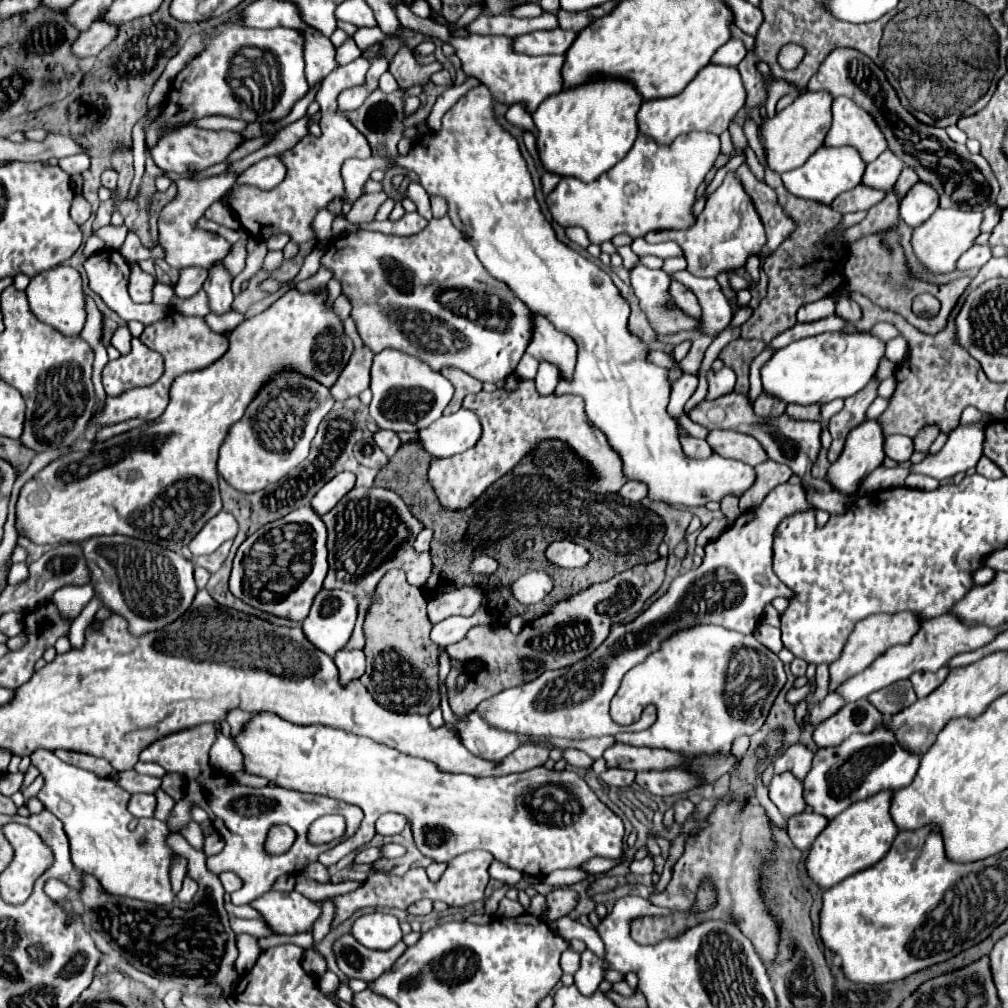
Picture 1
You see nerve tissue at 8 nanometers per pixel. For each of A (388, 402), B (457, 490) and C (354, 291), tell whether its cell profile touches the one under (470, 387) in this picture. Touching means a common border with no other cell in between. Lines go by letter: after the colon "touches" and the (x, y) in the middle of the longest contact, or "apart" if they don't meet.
A: touches (447, 379)
B: touches (470, 393)
C: touches (463, 371)

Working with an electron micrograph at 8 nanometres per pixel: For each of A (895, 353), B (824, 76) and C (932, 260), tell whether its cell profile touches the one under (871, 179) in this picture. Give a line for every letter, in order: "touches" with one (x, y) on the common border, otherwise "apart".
A: apart
B: touches (897, 156)
C: apart

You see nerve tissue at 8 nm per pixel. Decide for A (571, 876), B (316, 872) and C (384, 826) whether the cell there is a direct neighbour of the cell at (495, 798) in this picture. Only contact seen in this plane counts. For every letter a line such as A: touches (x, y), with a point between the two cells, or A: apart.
A: touches (558, 869)
B: touches (322, 863)
C: touches (386, 813)

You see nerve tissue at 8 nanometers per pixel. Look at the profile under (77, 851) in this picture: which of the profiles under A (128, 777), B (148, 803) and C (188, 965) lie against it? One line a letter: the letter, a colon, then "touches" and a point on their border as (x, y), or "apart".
A: touches (120, 785)
B: touches (133, 814)
C: touches (124, 895)

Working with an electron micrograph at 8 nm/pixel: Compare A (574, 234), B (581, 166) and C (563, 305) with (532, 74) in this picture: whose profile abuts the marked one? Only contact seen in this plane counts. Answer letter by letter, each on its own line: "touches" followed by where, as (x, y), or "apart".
A: apart
B: touches (544, 99)
C: touches (489, 91)

